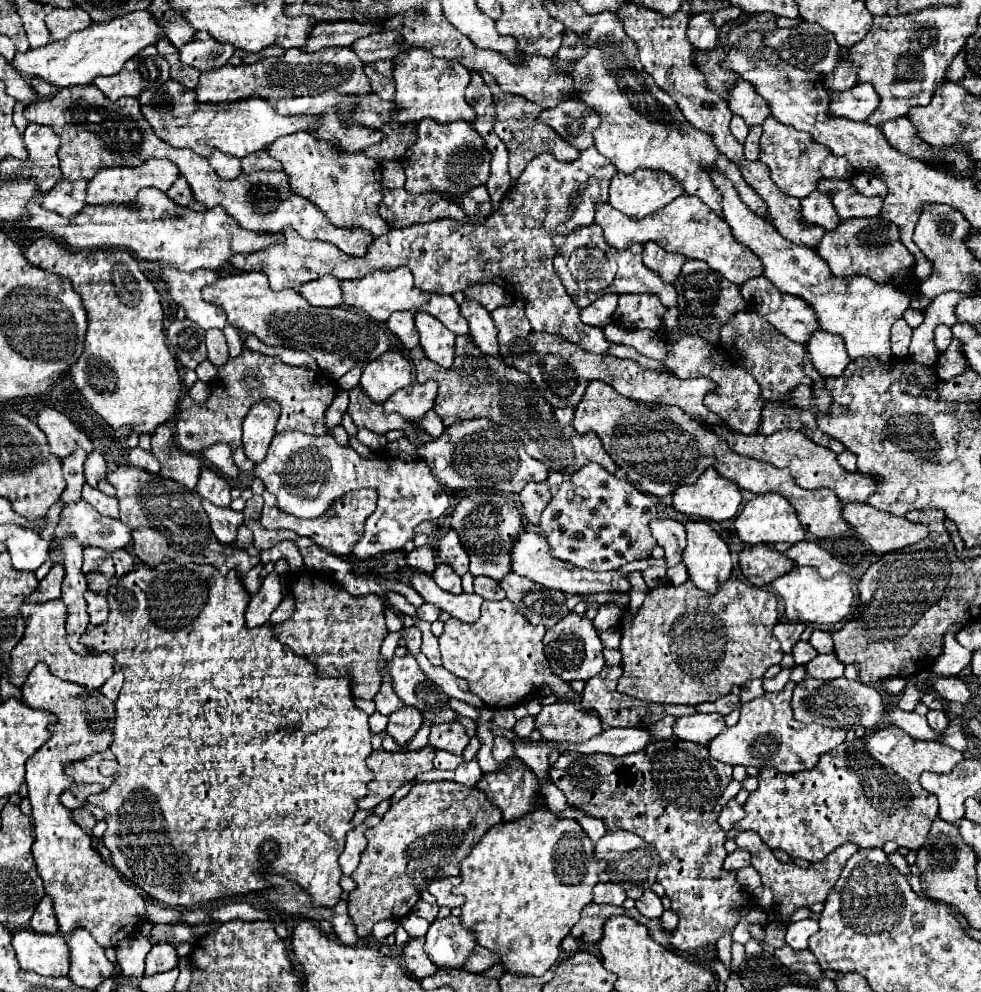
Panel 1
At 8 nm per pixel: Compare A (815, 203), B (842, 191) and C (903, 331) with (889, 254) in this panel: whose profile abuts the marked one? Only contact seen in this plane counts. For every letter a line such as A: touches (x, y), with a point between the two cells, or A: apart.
A: touches (834, 228)
B: touches (860, 217)
C: apart

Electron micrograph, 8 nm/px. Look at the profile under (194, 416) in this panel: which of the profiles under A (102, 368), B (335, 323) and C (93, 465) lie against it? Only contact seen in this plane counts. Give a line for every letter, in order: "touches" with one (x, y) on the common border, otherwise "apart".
A: touches (177, 403)
B: touches (326, 374)
C: apart

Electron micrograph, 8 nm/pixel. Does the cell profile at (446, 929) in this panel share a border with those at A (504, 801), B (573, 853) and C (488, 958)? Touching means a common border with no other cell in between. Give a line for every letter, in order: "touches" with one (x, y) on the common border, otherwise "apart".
A: apart
B: touches (468, 929)
C: touches (468, 956)

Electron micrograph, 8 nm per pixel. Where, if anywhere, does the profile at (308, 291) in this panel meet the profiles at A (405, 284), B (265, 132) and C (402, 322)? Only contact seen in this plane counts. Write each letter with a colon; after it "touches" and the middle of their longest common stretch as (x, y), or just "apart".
A: touches (342, 293)
B: apart
C: apart

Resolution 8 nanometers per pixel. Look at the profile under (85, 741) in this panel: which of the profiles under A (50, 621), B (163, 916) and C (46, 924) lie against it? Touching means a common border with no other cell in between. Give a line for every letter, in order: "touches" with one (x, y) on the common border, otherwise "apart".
A: touches (57, 676)
B: touches (144, 910)
C: touches (53, 910)

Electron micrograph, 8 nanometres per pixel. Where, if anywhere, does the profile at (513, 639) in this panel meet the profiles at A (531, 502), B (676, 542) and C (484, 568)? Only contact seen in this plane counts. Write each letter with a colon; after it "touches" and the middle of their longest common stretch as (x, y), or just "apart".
A: apart
B: apart
C: apart

